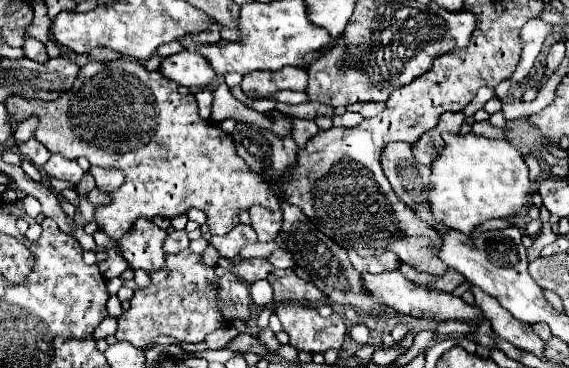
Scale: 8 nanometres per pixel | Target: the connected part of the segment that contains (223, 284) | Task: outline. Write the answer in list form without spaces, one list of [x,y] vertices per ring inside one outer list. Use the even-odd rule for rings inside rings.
[[[185,248],[177,254],[167,254],[161,270],[149,274],[151,284],[141,288],[131,298],[131,308],[119,316],[117,340],[131,342],[135,348],[149,348],[161,334],[173,336],[177,342],[203,342],[217,328],[231,326],[235,318],[249,322],[251,294],[249,286],[233,272],[217,278],[209,266],[201,266],[197,254]]]

